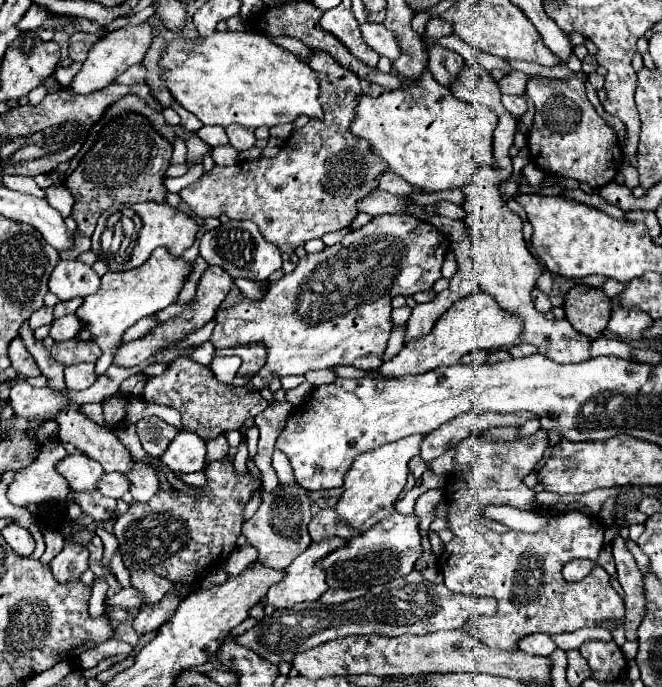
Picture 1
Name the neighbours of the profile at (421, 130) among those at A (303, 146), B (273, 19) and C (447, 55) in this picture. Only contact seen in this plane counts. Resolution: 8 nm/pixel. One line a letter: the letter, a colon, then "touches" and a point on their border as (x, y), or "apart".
A: touches (364, 137)
B: touches (392, 89)
C: touches (435, 78)

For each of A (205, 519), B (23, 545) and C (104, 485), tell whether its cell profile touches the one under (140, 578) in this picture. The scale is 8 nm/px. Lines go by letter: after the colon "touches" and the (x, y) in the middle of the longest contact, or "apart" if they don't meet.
A: touches (154, 572)
B: apart
C: apart

